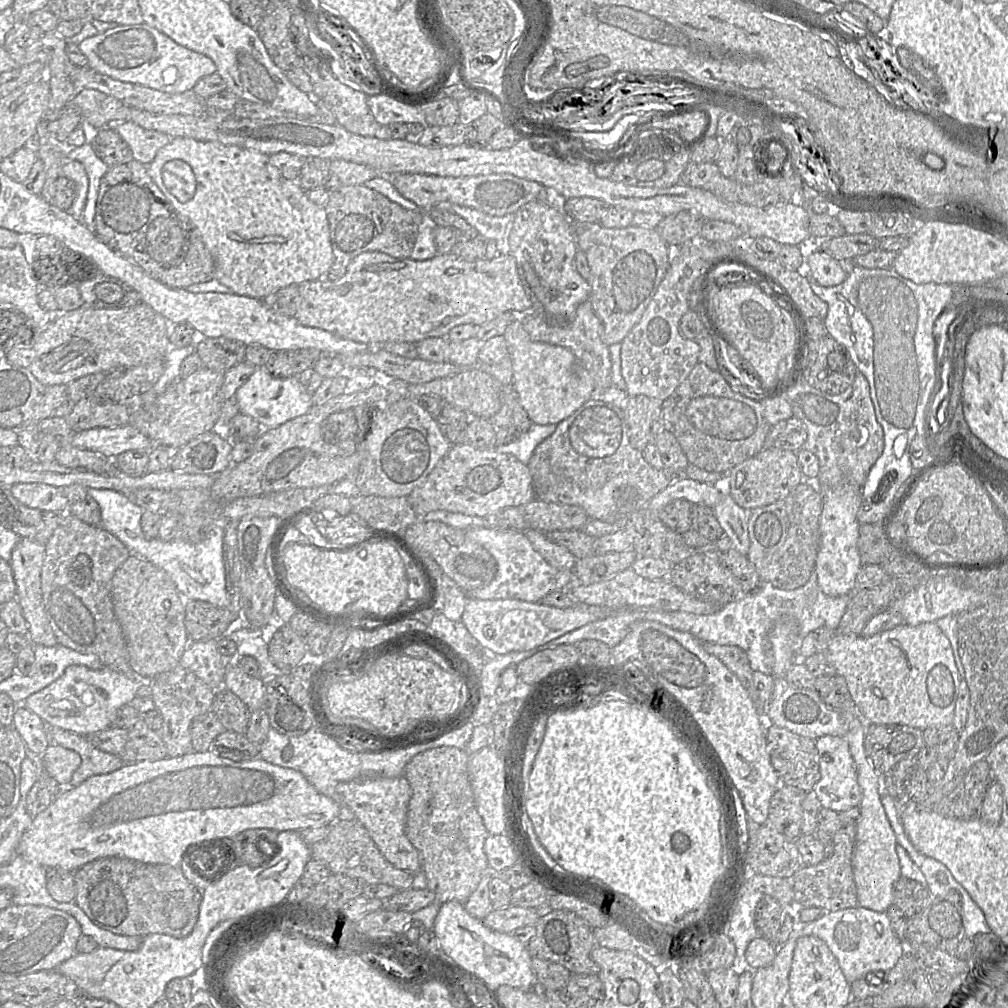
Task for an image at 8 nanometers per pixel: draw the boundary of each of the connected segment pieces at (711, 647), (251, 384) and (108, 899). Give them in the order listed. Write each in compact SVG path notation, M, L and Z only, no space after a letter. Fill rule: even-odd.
M702 642L704 649L717 657L739 679L759 708L759 697L753 681L753 670L746 653L737 646Z
M265 367L257 368L236 391L239 411L255 419L262 429L276 428L296 417L306 414L312 407L312 394L300 384L297 377L274 378Z
M106 857L91 861L74 872L75 903L98 927L124 936L145 937L167 934L177 938L188 936L199 915L203 890L183 875L180 866L148 864L122 857ZM184 907L187 923L181 929L169 927L172 908Z

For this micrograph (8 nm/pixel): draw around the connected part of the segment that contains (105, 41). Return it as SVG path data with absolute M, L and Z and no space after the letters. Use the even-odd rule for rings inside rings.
M145 22L110 28L84 39L78 46L93 70L122 82L171 94L192 91L201 78L217 71L212 59L181 46Z

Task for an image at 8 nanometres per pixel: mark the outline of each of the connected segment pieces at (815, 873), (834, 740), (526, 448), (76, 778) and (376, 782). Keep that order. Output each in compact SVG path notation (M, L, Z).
M856 825L842 826L834 834L834 850L816 865L802 865L792 876L796 908L818 907L837 911L858 906L857 888L852 869L852 854L856 840Z
M825 735L816 739L816 747L819 753L820 779L814 786L813 794L822 807L843 812L859 806L862 792L858 784L857 768L846 738Z
M533 423L527 431L521 433L513 442L498 446L495 450L498 453L512 454L527 465L535 448L548 438L555 431L555 428L556 425L554 424L539 425Z
M47 726L51 745L59 745L77 752L81 764L75 770L69 785L76 787L91 776L108 774L120 769L124 762L118 755L103 752L91 745L84 736Z
M403 775L395 778L358 777L338 783L336 792L342 795L343 816L349 815L362 824L389 863L414 875L421 870L421 855L405 834L412 789Z

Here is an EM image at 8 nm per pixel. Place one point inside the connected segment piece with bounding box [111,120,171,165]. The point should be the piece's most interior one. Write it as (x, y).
(144, 144)

